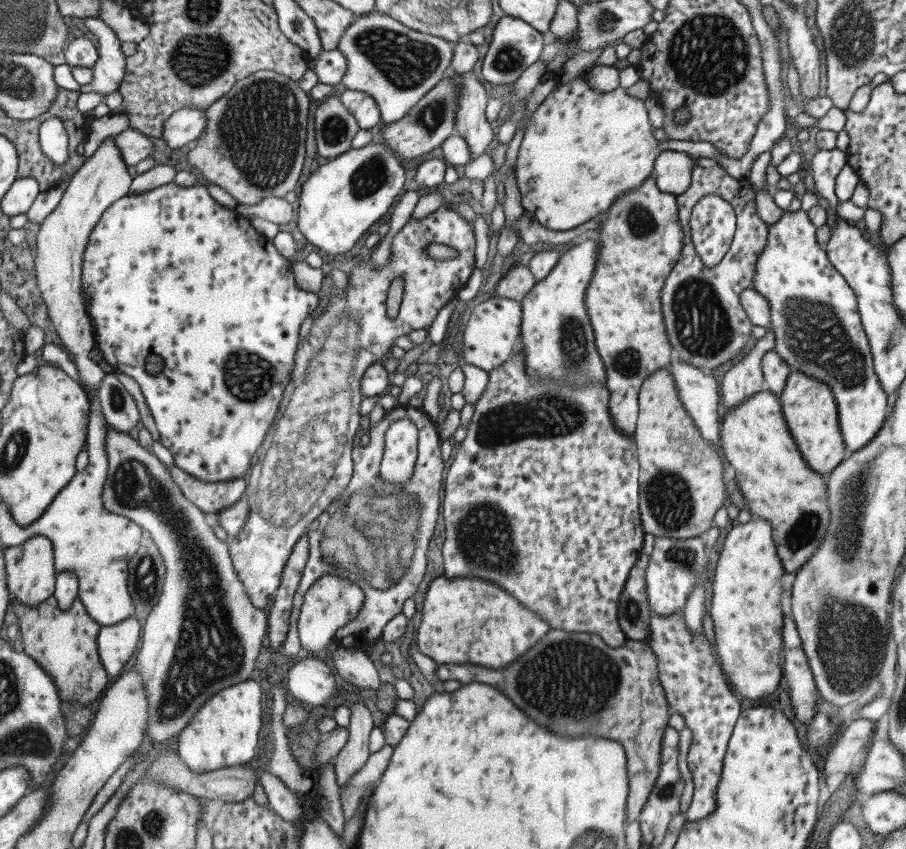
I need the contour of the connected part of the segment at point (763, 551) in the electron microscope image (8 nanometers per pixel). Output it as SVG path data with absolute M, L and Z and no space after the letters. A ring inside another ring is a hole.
M752 516L749 522L740 523L731 528L722 544L720 557L714 570L710 614L714 624L715 648L723 664L722 674L725 681L729 682L733 690L740 693L741 699L746 701L774 693L783 677L783 669L780 668L780 652L783 652L784 615L780 604L782 604L784 573L784 565L778 557L776 541L772 537L772 525L767 520Z

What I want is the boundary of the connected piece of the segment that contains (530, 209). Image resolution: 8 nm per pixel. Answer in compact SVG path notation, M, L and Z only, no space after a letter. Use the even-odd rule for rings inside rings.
M584 72L566 84L558 82L530 114L528 122L524 118L530 95L510 106L509 120L516 127L522 122L526 124L514 173L523 208L526 215L534 216L543 227L553 231L574 229L608 211L620 196L640 189L648 178L654 176L654 162L662 152L660 141L654 137L644 99L626 93L626 89L619 86L610 92L592 89L586 76L587 72Z

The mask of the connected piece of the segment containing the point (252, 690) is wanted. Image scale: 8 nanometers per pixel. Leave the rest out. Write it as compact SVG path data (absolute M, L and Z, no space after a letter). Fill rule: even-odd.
M248 680L210 697L178 735L178 756L194 772L244 765L258 755L262 726L262 688Z

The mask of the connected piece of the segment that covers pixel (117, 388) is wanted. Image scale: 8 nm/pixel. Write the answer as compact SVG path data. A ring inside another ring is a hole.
M108 373L100 383L98 397L105 421L114 430L128 434L140 422L136 401L114 373Z

